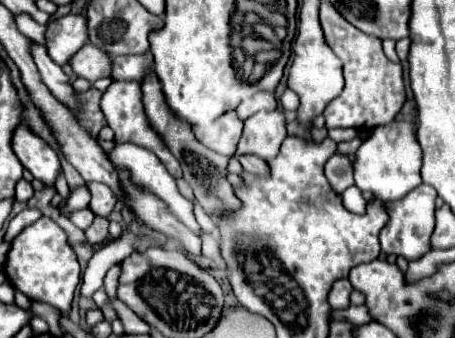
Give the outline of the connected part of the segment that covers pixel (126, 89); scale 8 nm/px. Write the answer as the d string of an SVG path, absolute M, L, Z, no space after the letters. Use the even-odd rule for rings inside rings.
M112 81L112 85L102 95L100 109L102 109L108 125L112 127L112 131L116 135L114 141L140 145L140 147L152 151L162 161L162 165L168 169L168 173L172 177L178 179L182 175L178 159L174 159L174 155L170 155L170 149L166 147L166 143L162 143L162 137L150 127L150 123L146 123L146 113L144 113L144 107L142 107L142 91L140 91L138 81Z

